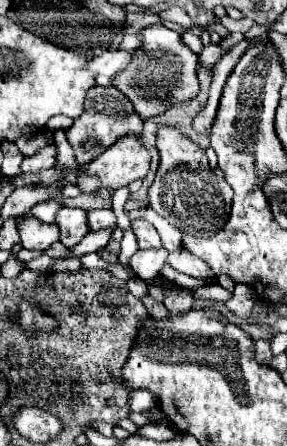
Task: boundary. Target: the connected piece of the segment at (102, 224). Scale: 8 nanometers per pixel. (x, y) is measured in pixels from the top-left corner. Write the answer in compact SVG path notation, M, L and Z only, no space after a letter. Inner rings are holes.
M91 210L87 212L87 224L89 224L89 230L101 230L107 226L115 226L117 218L113 210Z

